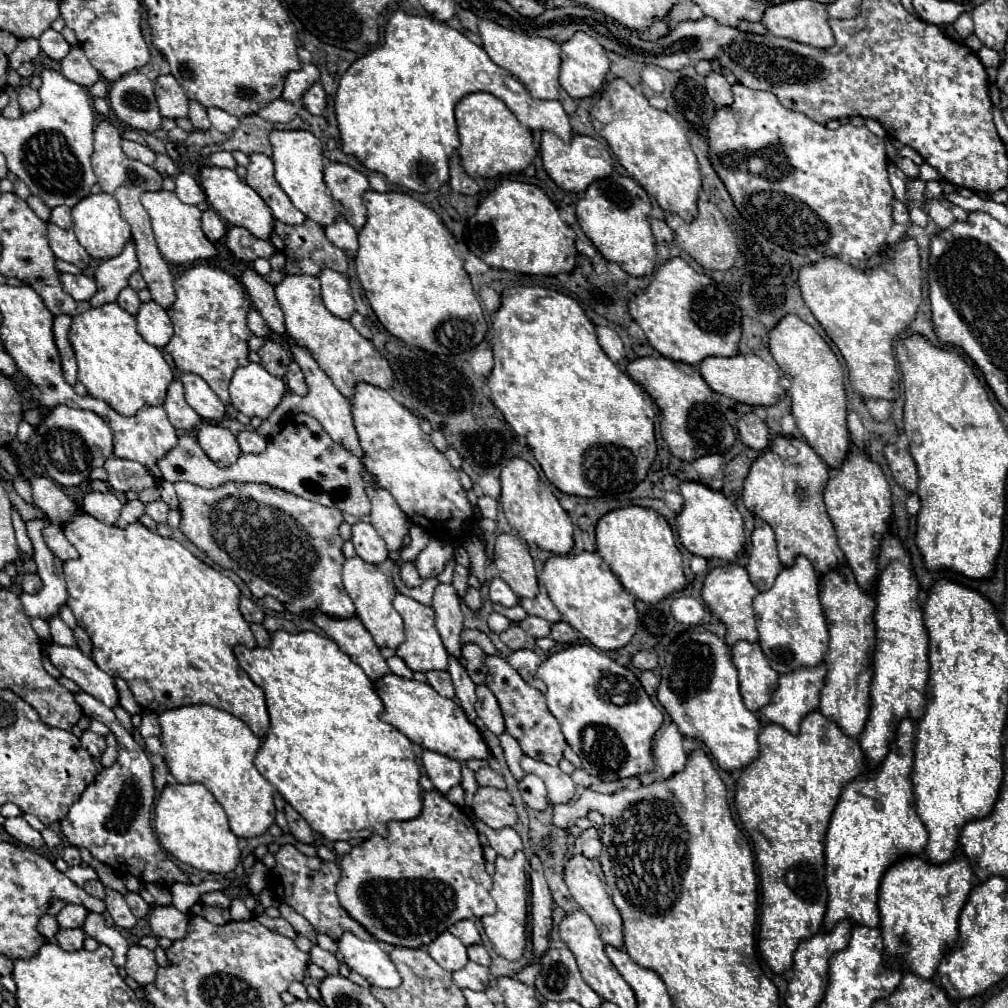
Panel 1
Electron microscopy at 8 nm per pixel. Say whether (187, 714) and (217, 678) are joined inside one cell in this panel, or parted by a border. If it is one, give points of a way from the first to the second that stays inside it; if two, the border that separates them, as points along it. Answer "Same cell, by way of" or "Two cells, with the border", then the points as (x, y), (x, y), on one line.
Two cells, with the border (158, 714), (182, 705), (212, 705), (212, 707), (228, 711), (234, 717), (241, 719), (248, 725), (254, 735), (262, 739)

